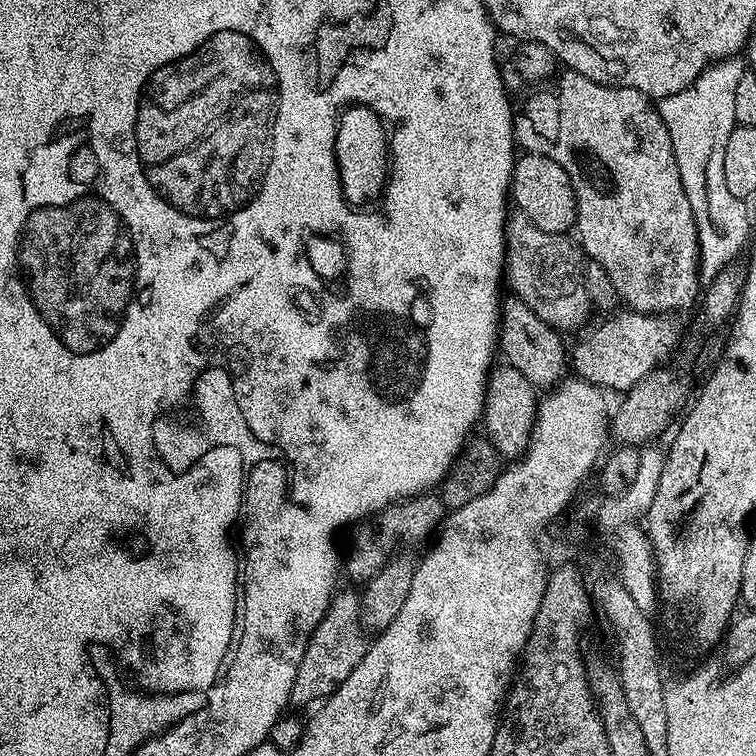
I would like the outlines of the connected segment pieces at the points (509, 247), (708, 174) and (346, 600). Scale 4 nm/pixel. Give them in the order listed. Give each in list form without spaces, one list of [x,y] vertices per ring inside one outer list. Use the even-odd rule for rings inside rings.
[[[518,210],[506,221],[504,233],[504,276],[506,284],[534,314],[557,330],[581,327],[588,316],[590,301],[584,289],[586,257],[577,241],[558,232],[538,230]]]
[[[739,55],[729,56],[710,65],[700,77],[686,90],[678,90],[678,94],[670,94],[659,101],[658,111],[674,146],[674,158],[678,162],[678,174],[682,174],[682,190],[686,190],[686,199],[690,202],[690,210],[694,216],[700,247],[700,279],[711,282],[713,278],[728,264],[737,259],[736,256],[748,244],[748,231],[752,224],[748,221],[748,204],[739,200],[726,186],[726,142],[732,131],[738,126],[734,118],[734,89],[746,74],[746,64]]]
[[[337,591],[322,622],[318,622],[318,626],[314,626],[314,634],[310,634],[306,654],[302,654],[302,662],[298,662],[298,674],[294,674],[291,703],[315,705],[327,700],[339,684],[350,678],[354,666],[358,666],[358,662],[362,662],[362,658],[368,652],[370,640],[364,635],[366,629],[360,620],[359,595],[355,591]]]

